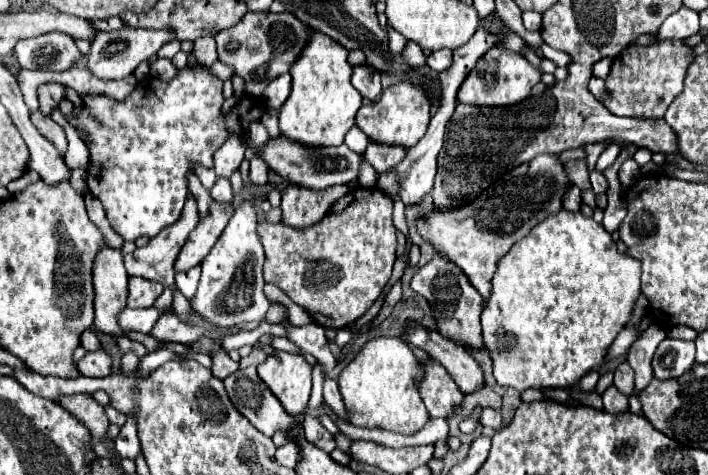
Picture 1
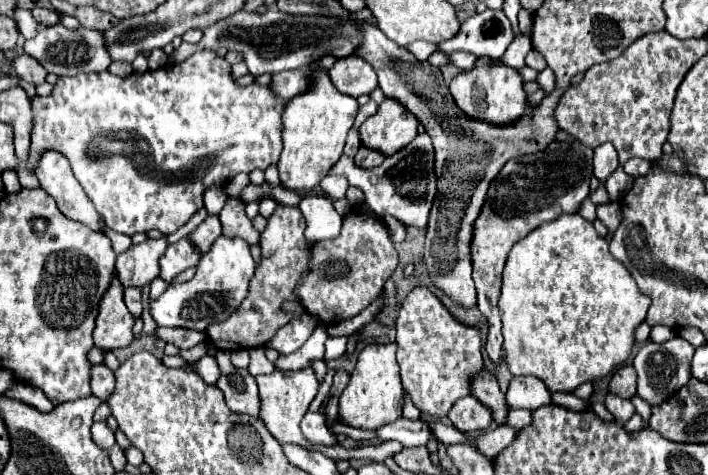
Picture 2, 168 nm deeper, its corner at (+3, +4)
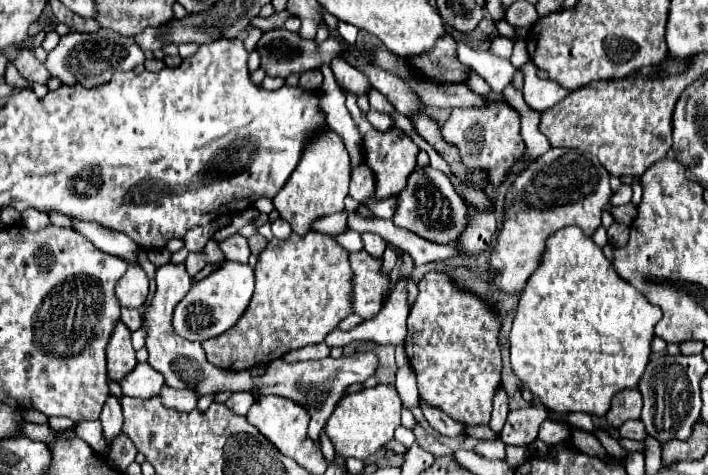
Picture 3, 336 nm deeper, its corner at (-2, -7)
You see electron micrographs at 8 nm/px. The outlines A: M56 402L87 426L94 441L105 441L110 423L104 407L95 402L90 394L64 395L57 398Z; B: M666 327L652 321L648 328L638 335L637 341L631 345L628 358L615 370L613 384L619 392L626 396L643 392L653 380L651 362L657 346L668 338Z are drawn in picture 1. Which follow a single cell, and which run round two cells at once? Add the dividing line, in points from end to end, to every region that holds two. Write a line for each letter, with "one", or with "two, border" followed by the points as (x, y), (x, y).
A: one
B: two, border (626, 361), (633, 370), (634, 392)

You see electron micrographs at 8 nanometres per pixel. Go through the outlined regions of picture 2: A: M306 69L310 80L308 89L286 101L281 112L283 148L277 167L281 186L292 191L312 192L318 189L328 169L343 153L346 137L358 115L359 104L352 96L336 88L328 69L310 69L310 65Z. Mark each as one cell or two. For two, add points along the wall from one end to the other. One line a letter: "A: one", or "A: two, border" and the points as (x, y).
A: one

